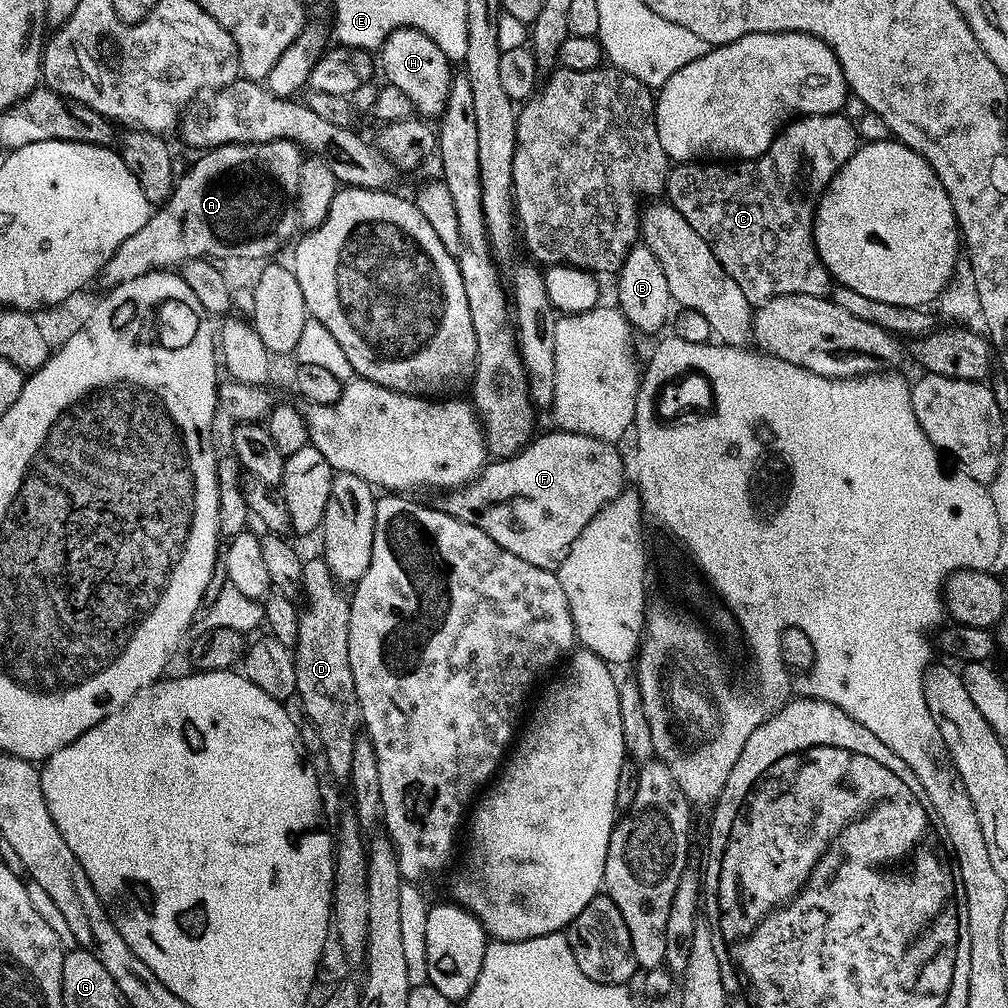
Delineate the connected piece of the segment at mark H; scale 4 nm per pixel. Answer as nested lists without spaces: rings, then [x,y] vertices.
[[[396,28],[380,45],[378,55],[379,67],[380,64],[384,67],[383,79],[403,90],[421,117],[439,117],[446,106],[452,72],[448,70],[450,61],[444,57],[442,50],[438,50],[436,43],[413,28]]]

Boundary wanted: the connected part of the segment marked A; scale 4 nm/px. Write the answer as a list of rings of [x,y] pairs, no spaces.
[[[275,140],[274,142],[258,142],[257,144],[223,144],[217,148],[209,148],[196,160],[196,165],[185,174],[184,177],[175,181],[172,197],[168,200],[167,204],[163,205],[159,210],[153,211],[149,215],[146,226],[142,226],[142,230],[138,230],[138,234],[134,234],[122,242],[122,246],[118,248],[110,258],[110,262],[106,262],[106,266],[100,271],[98,280],[99,283],[105,284],[105,289],[111,290],[117,288],[119,284],[130,282],[139,276],[145,276],[151,272],[163,272],[165,270],[175,269],[177,266],[183,266],[189,260],[203,260],[211,258],[216,262],[223,262],[228,258],[247,257],[247,258],[260,258],[267,261],[288,239],[291,241],[298,232],[298,217],[296,214],[296,199],[298,198],[298,180],[300,174],[300,167],[305,157],[302,155],[302,149],[297,144],[292,143],[290,140]]]

